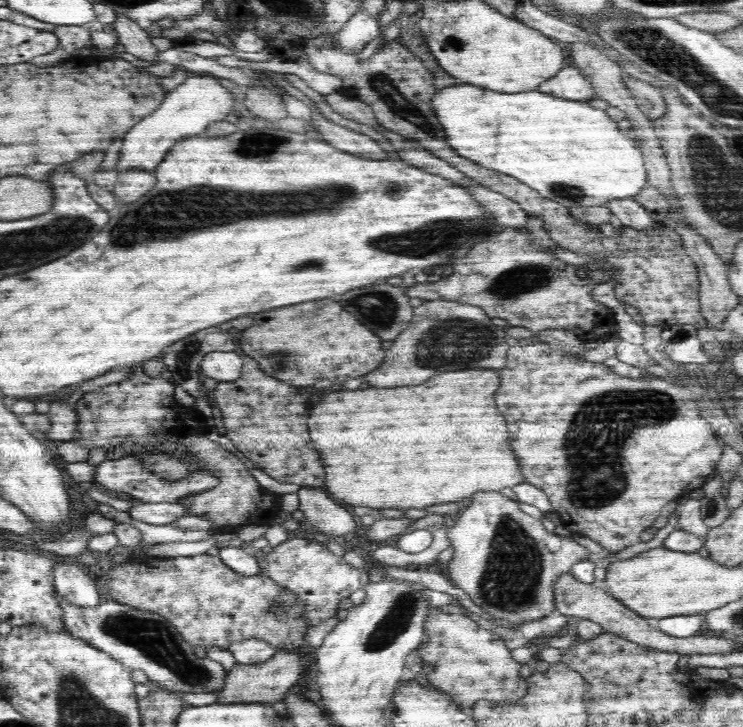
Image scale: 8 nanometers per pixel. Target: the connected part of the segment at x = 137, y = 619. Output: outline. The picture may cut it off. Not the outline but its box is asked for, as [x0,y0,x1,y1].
[56,595,228,695]

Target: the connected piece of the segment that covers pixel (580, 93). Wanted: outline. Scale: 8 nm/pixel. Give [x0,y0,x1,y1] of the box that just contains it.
[537,66,596,102]

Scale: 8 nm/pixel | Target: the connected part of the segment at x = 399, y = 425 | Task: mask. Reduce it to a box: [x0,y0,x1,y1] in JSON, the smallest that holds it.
[307,368,525,509]

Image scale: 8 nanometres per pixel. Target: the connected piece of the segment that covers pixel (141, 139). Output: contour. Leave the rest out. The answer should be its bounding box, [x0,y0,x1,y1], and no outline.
[115,75,238,172]

